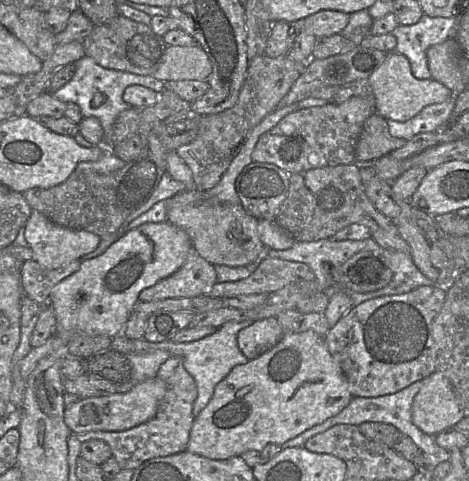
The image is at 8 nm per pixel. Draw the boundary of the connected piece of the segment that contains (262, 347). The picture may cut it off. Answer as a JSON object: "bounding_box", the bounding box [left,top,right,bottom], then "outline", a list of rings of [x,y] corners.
{"bounding_box":[237,317,283,359],"outline":[[[276,317],[253,321],[241,329],[237,343],[241,352],[249,359],[255,359],[273,348],[283,336],[282,328]]]}

